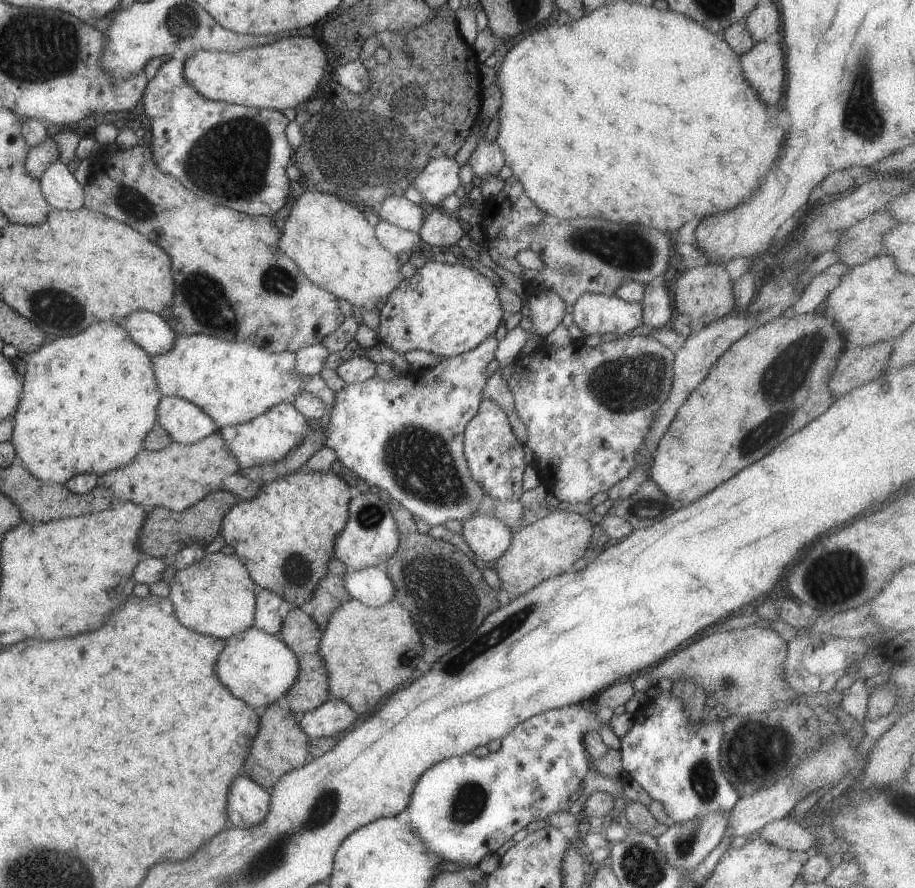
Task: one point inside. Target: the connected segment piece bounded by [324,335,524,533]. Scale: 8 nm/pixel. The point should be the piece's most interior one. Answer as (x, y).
(404, 436)

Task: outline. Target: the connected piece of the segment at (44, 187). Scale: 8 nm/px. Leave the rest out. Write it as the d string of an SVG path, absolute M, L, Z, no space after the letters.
M58 158L48 165L38 179L44 199L51 208L74 211L82 207L84 199L82 186Z

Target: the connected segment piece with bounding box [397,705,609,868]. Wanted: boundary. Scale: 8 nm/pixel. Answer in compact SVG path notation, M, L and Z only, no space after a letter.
M585 705L576 708L561 707L561 710L549 710L531 716L503 736L497 752L489 751L483 757L472 754L453 756L423 772L411 794L409 806L397 816L397 820L409 822L408 825L426 851L437 855L440 860L475 867L485 854L495 852L530 822L543 821L551 813L568 810L569 795L581 789L583 776L589 770L591 758L584 749L584 734L598 728L609 726L601 726L594 709Z

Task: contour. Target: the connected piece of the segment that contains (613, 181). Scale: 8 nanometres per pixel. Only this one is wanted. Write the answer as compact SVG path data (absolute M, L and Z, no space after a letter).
M617 1L601 5L599 8L592 10L589 14L578 18L577 20L569 20L567 23L558 26L547 26L539 32L533 32L532 30L527 32L525 38L519 40L513 48L511 48L506 54L500 68L494 78L494 83L497 82L497 86L501 87L501 105L498 108L499 114L499 127L496 136L496 143L498 147L501 147L502 155L504 156L504 164L509 166L512 170L512 175L522 184L523 192L525 196L535 203L535 206L540 211L553 215L559 219L577 219L583 218L583 216L601 216L601 218L609 218L613 222L619 222L623 220L625 224L629 222L635 222L639 220L637 224L645 224L643 227L657 229L667 234L674 234L679 229L685 220L689 220L691 216L701 215L703 217L710 217L728 211L734 206L746 201L756 190L758 185L764 179L768 168L772 165L773 159L777 156L778 148L782 143L784 132L781 132L781 128L773 126L773 128L765 128L767 124L767 106L760 103L757 93L754 88L750 86L747 79L744 77L742 68L740 67L740 58L738 54L735 54L731 47L716 33L709 32L701 24L687 18L681 13L674 13L669 10L656 9L653 6L644 7L637 3L630 3L627 1Z

